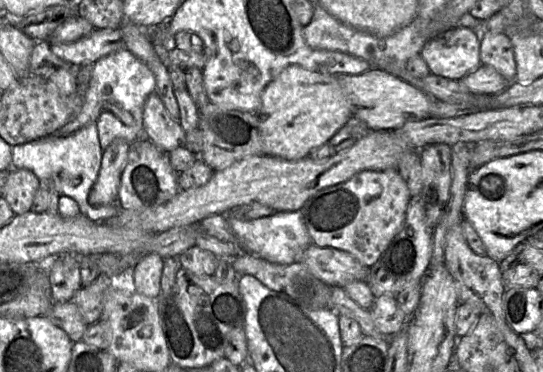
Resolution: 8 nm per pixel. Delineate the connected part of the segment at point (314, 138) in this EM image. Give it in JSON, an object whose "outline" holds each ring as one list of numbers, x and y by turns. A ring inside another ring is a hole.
{"outline":[[290,65,284,68,279,74,266,86,261,94,260,107,256,112,259,117,259,133,262,142,263,155,280,157,286,160,298,160,308,156,309,152,324,143,327,143,329,139,352,118,352,106,342,90,336,75,329,75,317,71,308,70,300,65]]}

